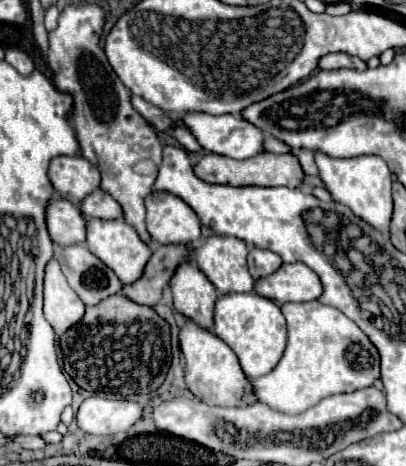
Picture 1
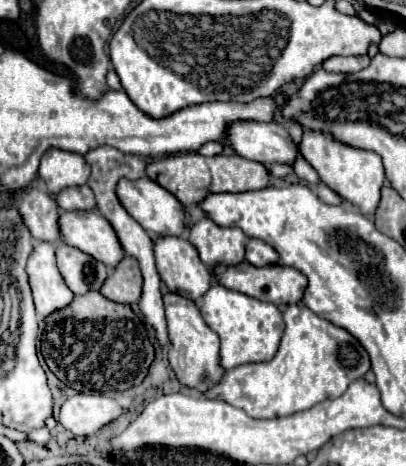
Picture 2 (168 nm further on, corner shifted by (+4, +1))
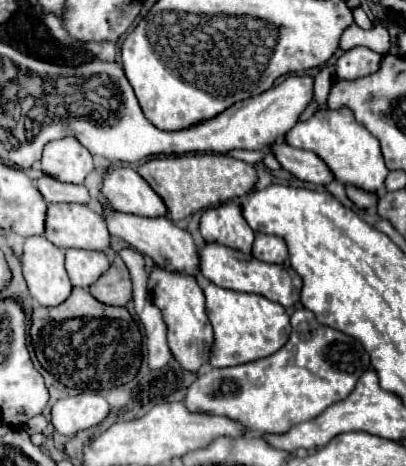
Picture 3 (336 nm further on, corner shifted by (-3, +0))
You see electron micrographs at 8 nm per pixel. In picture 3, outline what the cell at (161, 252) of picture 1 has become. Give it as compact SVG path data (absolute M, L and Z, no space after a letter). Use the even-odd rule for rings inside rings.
M115 257L111 267L87 291L105 305L125 305L133 297L133 287L123 259Z

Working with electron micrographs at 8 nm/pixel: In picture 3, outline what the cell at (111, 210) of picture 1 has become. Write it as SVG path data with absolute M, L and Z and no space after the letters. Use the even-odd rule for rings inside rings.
M41 175L35 181L39 193L47 203L89 203L89 191L85 185L73 185L73 183L59 183L57 179L51 179L49 175Z

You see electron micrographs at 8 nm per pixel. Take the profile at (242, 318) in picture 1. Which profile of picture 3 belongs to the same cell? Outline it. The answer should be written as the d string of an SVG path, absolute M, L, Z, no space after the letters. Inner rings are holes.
M209 283L205 285L205 301L207 317L213 325L213 345L209 351L211 367L233 367L269 357L279 351L289 339L290 316L285 307L269 301L263 295L239 293Z

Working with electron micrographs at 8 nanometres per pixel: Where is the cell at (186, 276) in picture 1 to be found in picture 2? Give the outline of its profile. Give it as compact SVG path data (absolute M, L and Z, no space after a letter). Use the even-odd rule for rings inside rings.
M158 238L154 242L154 256L158 274L170 292L198 300L210 288L210 270L202 264L196 248L186 238Z

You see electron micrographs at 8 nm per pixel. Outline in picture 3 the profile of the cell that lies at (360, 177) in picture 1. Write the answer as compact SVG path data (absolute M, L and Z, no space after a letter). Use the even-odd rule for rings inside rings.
M319 109L313 117L307 121L299 121L291 131L285 135L285 143L295 149L309 149L315 151L333 171L333 175L341 183L353 183L355 187L361 187L365 191L381 191L383 181L387 177L387 167L379 149L379 141L355 121L355 115L351 109Z

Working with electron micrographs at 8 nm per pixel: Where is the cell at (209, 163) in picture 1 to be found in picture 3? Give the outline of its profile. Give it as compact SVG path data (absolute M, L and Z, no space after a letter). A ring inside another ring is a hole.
M171 155L171 157L155 157L145 161L137 173L151 185L151 189L163 199L167 213L165 217L171 221L185 219L199 209L215 207L225 201L239 199L247 195L257 183L257 173L253 165L225 157L225 155Z

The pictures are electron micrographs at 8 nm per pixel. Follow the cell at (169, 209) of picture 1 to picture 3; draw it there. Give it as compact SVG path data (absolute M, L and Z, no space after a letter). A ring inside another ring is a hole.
M131 167L111 169L103 177L103 197L113 209L143 217L165 215L165 203L147 185L147 181Z

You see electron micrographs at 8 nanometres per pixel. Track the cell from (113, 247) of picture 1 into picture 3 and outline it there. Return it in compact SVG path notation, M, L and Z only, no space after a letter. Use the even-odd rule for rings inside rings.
M79 203L47 205L43 235L61 249L77 247L77 249L105 251L111 255L109 231L105 219L89 205Z

